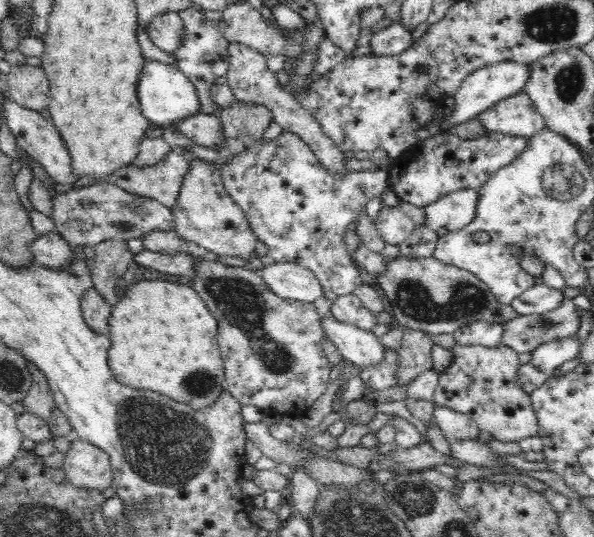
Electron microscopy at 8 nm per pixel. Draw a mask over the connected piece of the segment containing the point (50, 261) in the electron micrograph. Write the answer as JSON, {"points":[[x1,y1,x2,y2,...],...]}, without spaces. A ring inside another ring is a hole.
{"points":[[54,231,48,235,38,235,34,241,28,243,28,253,34,257,36,263,50,267,50,269,60,269,74,261,72,247,66,245,66,241]]}

